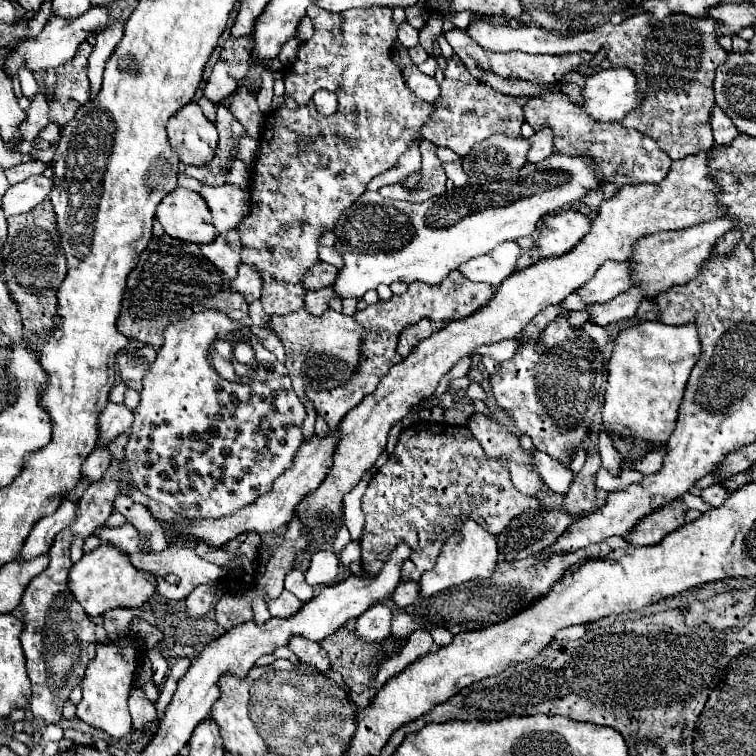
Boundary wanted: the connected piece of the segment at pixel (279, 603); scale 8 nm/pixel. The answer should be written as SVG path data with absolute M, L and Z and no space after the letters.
M286 591L286 595L276 597L276 599L264 595L264 601L266 601L266 607L272 617L290 617L302 607L302 603L290 591Z

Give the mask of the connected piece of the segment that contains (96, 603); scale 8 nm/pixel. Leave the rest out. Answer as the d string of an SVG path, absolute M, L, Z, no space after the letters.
M100 545L98 549L84 553L84 557L72 565L68 587L90 617L98 617L112 607L140 607L156 593L156 577L148 571L136 569L128 555L114 545Z

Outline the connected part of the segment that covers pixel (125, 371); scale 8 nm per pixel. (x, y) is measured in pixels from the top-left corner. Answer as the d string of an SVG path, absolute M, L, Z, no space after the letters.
M138 345L138 347L128 347L120 351L118 355L120 377L126 381L128 387L140 391L142 379L148 373L154 359L156 359L156 349L150 345Z

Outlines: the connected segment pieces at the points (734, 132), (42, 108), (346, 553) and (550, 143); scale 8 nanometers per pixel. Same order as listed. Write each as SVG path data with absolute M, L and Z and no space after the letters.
M714 107L712 111L712 131L714 131L714 141L718 145L728 145L734 137L740 135L736 125L730 121L730 117L720 107Z
M36 93L30 99L30 107L26 109L26 121L22 123L20 133L26 141L34 141L46 125L48 125L48 101L44 93Z
M358 541L348 543L348 545L340 551L338 557L340 557L340 563L342 563L346 569L350 569L352 563L360 563L360 545L358 545Z
M544 127L542 131L538 131L536 135L530 137L530 151L528 151L528 161L530 163L538 163L544 161L546 157L550 157L554 153L554 131L550 127Z

